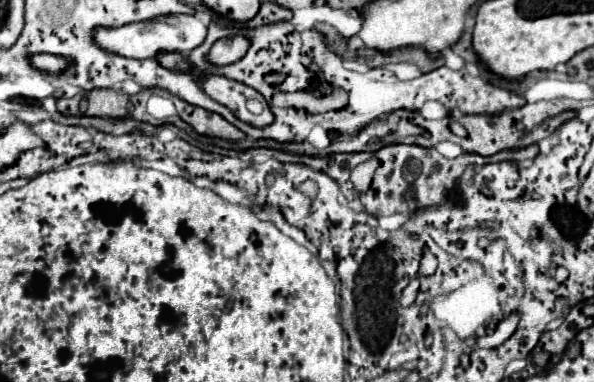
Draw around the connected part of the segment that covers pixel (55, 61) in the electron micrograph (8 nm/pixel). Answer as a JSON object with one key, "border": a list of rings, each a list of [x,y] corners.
{"border":[[[34,55],[32,57],[32,65],[40,71],[50,71],[50,73],[58,73],[62,69],[68,67],[68,61],[56,55]]]}

